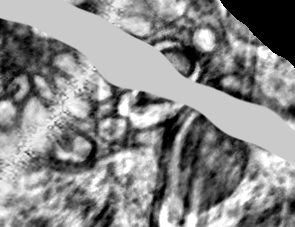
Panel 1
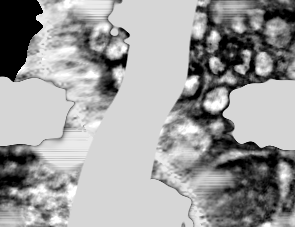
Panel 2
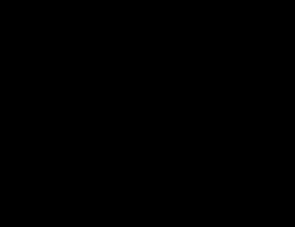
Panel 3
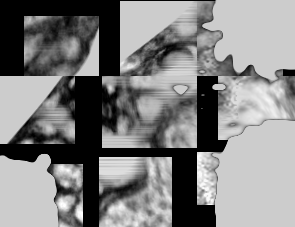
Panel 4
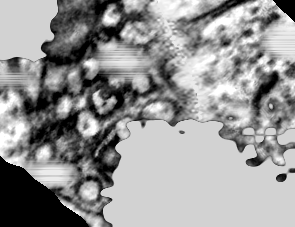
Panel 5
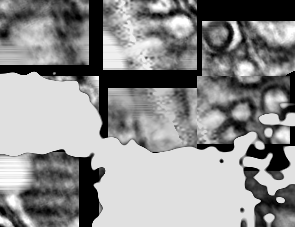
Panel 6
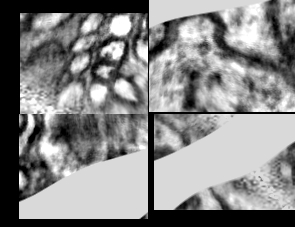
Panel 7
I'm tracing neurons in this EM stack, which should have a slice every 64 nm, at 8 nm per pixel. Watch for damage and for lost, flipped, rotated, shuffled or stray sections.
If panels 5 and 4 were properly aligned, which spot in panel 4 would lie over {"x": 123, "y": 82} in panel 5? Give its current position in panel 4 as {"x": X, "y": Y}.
{"x": 110, "y": 113}

